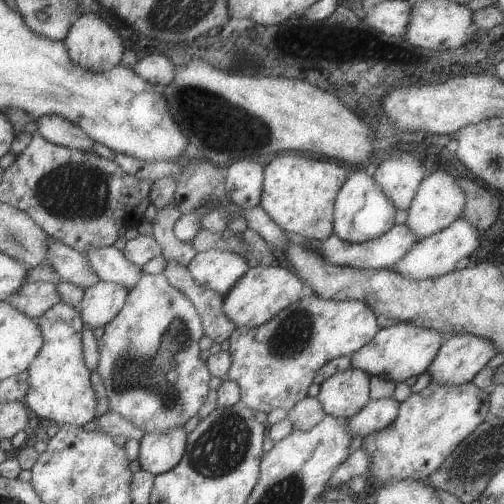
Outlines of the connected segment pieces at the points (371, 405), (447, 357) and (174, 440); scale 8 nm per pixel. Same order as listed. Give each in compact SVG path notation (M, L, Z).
M394 398L370 399L360 412L346 419L348 430L353 437L364 437L370 432L378 432L396 420L399 408L400 402Z
M454 334L445 337L436 358L426 368L432 382L461 385L472 381L498 353L494 344L473 334Z
M181 426L166 432L144 433L143 439L139 441L138 461L141 469L152 476L172 470L184 456L187 438L186 430Z

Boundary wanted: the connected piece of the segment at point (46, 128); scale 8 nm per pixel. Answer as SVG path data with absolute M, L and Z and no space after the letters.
M48 114L40 116L36 121L38 133L48 140L48 142L84 150L84 152L94 148L94 140L80 126L66 120L62 116Z

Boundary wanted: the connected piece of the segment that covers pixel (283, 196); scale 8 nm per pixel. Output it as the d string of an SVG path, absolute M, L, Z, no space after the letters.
M290 152L279 153L264 170L261 207L278 226L286 232L302 234L307 241L323 241L334 234L334 205L338 191L348 178L348 164L334 160L314 160Z

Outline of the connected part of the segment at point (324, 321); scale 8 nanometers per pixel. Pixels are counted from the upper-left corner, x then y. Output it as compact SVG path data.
M318 295L298 300L256 328L236 327L230 335L231 367L228 371L230 381L241 388L242 402L256 413L269 413L275 408L289 411L298 401L308 397L308 388L315 381L318 370L329 360L339 356L351 356L368 344L381 329L375 312L359 300L326 300Z

